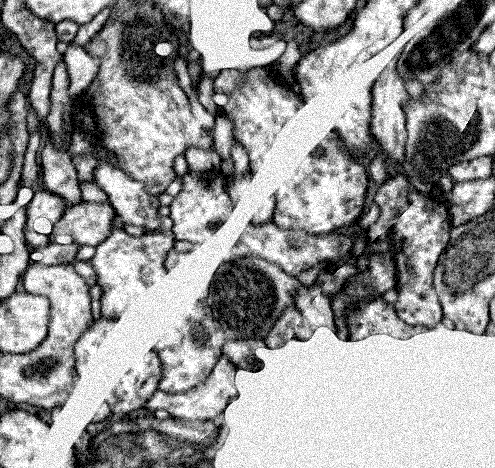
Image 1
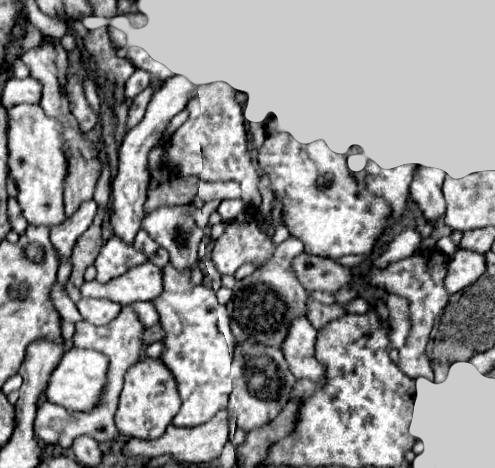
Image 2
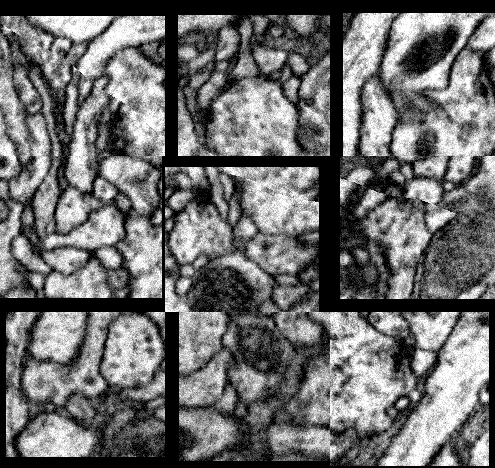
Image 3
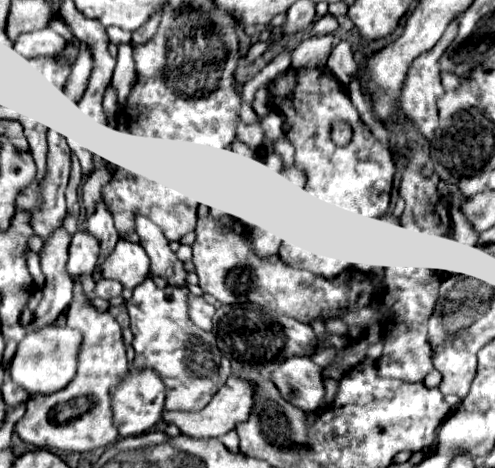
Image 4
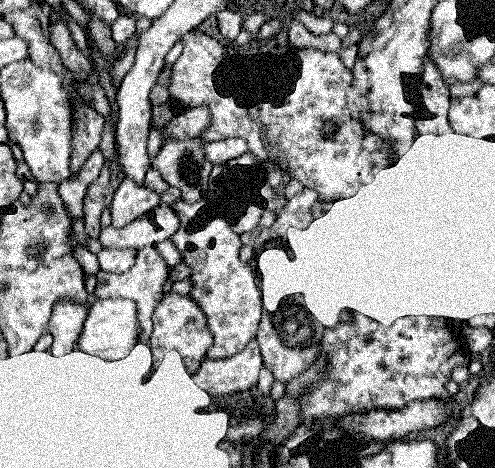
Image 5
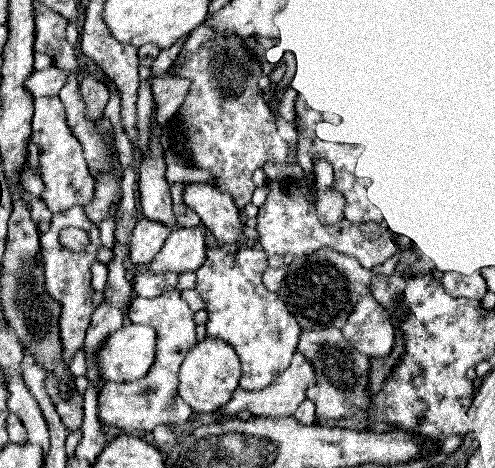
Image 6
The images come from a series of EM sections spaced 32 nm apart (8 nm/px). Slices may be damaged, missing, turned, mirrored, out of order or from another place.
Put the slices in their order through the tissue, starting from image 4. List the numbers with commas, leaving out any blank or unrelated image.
4, 1, 6, 3, 2, 5

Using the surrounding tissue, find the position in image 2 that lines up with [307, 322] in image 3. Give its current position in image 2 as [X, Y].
[315, 361]

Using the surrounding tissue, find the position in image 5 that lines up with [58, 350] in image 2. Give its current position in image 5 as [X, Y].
[83, 302]

